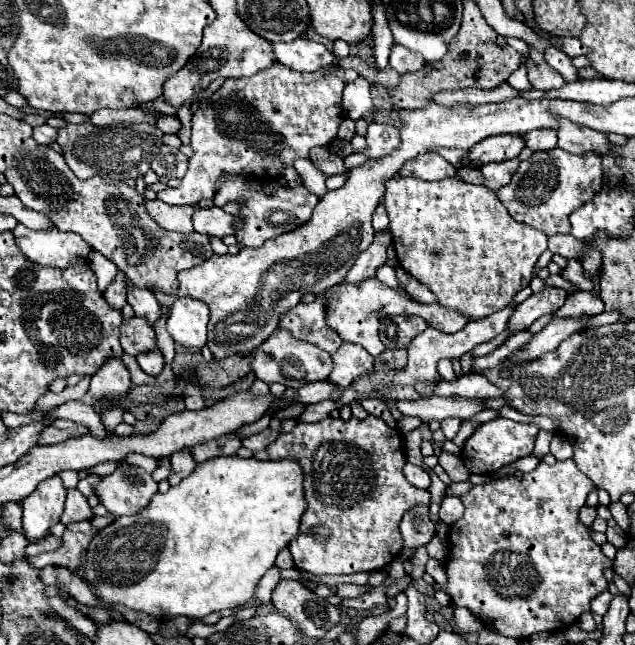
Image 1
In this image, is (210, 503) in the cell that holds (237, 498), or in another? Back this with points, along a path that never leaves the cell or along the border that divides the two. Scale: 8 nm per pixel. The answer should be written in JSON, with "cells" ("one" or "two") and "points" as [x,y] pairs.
{"cells":"one","points":[[225,497]]}

